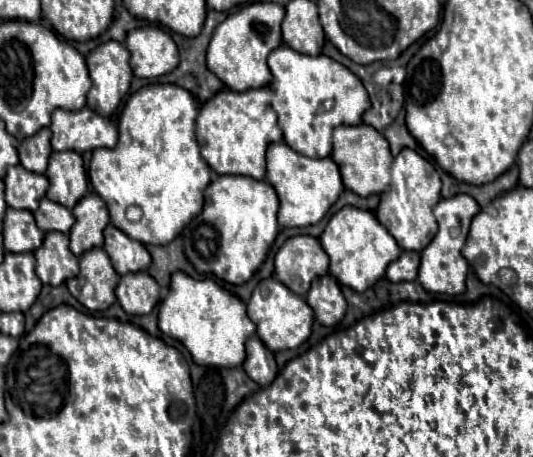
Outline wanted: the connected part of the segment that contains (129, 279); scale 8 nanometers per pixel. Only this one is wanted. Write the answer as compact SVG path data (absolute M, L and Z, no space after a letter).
M130 272L120 276L116 296L128 314L148 314L160 300L160 286L148 272Z

